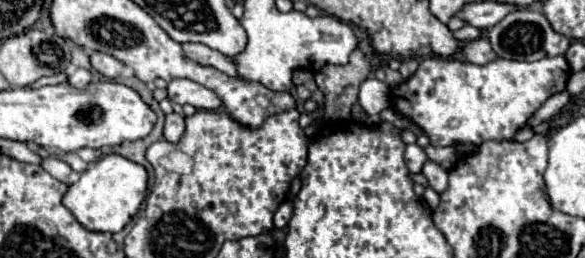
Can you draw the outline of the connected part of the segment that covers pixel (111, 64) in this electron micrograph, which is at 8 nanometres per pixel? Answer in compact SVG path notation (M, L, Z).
M100 51L90 53L90 63L98 73L102 73L104 77L112 77L112 79L118 77L122 73L122 69L124 69L122 61L118 61L116 57L112 57L108 53L100 53Z

